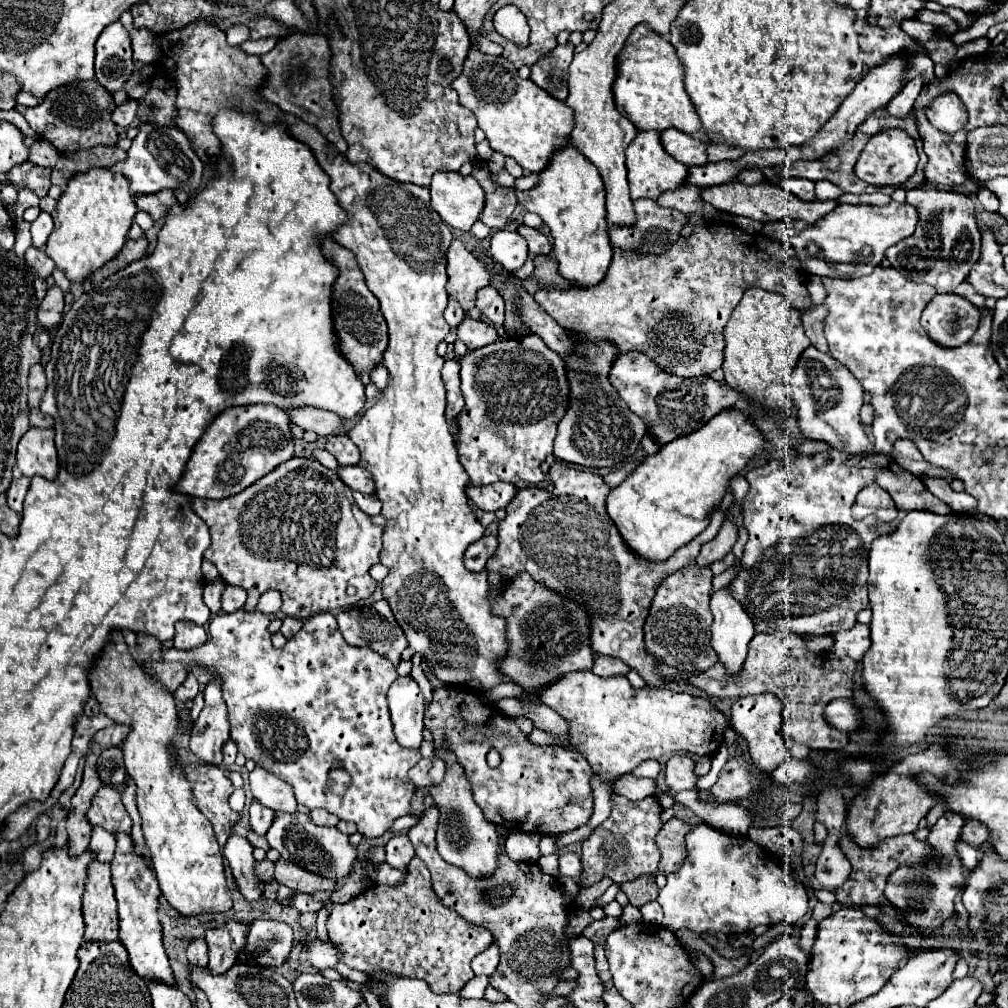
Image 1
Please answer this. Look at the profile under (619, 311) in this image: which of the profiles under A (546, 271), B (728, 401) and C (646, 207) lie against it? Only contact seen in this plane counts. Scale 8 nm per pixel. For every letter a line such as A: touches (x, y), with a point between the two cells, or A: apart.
A: touches (555, 289)
B: touches (660, 367)
C: touches (647, 253)

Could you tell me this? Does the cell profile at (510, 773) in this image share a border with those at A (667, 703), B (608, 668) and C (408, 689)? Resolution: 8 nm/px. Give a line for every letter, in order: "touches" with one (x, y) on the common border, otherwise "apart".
A: touches (585, 759)
B: apart
C: touches (423, 717)

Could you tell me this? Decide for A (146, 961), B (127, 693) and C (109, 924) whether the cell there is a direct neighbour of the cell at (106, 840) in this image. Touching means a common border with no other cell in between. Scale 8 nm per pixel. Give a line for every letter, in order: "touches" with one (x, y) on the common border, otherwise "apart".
A: touches (114, 849)
B: apart
C: touches (103, 861)

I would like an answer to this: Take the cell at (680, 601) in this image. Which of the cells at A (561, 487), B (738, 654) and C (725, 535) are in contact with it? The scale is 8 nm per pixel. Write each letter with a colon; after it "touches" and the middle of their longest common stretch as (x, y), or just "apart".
A: touches (647, 616)
B: touches (710, 630)
C: touches (701, 566)

